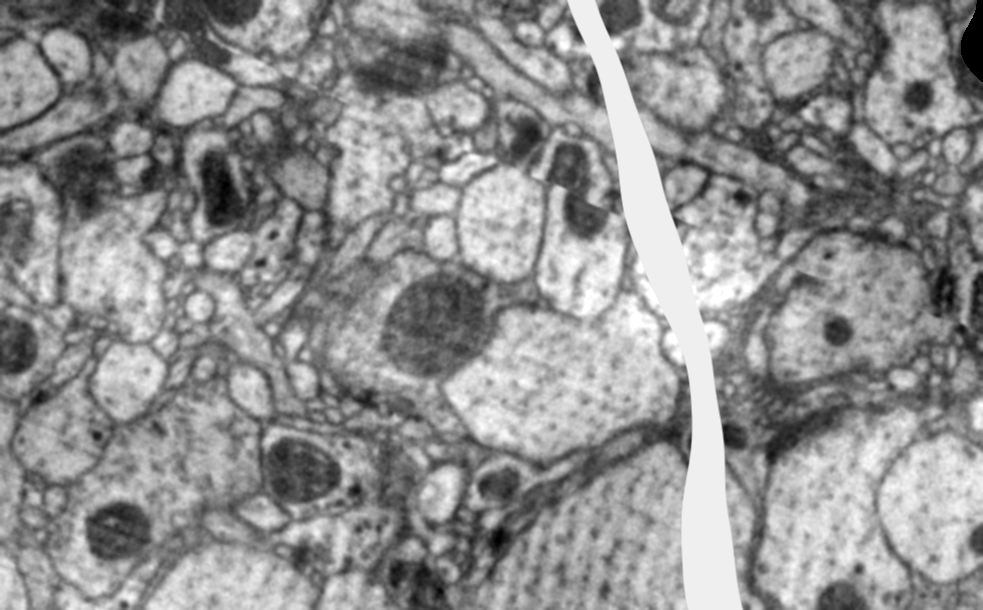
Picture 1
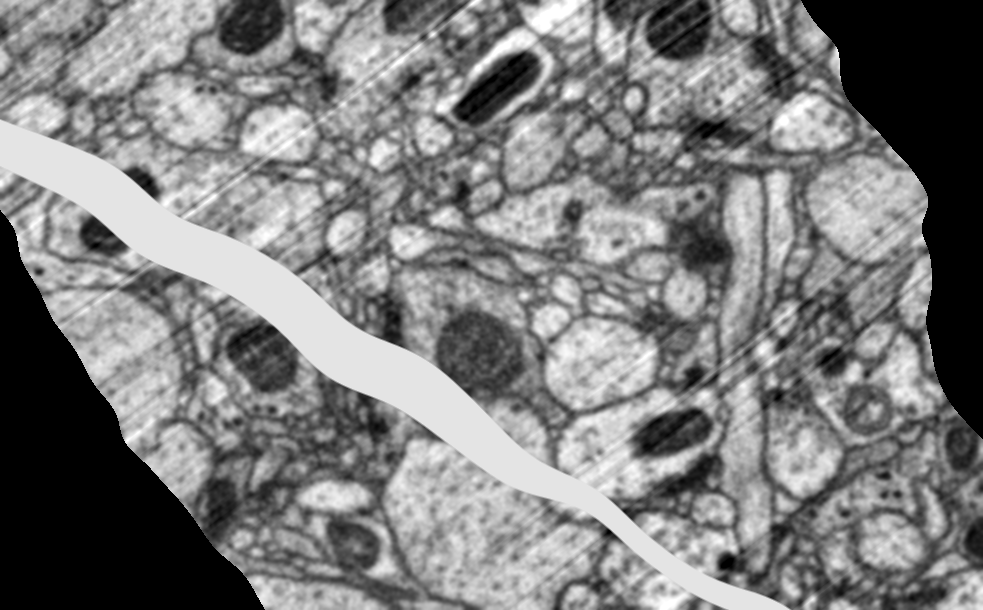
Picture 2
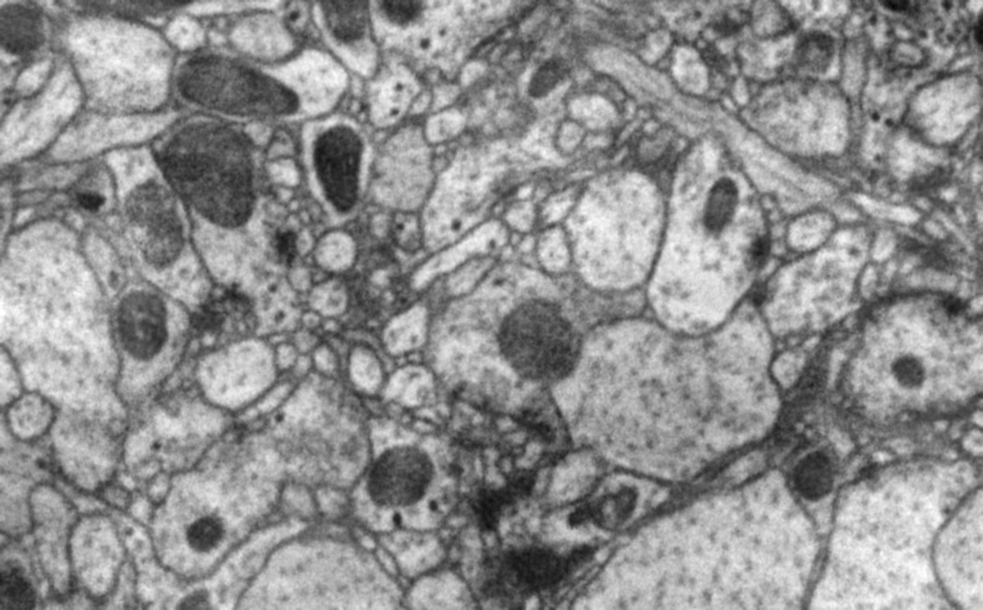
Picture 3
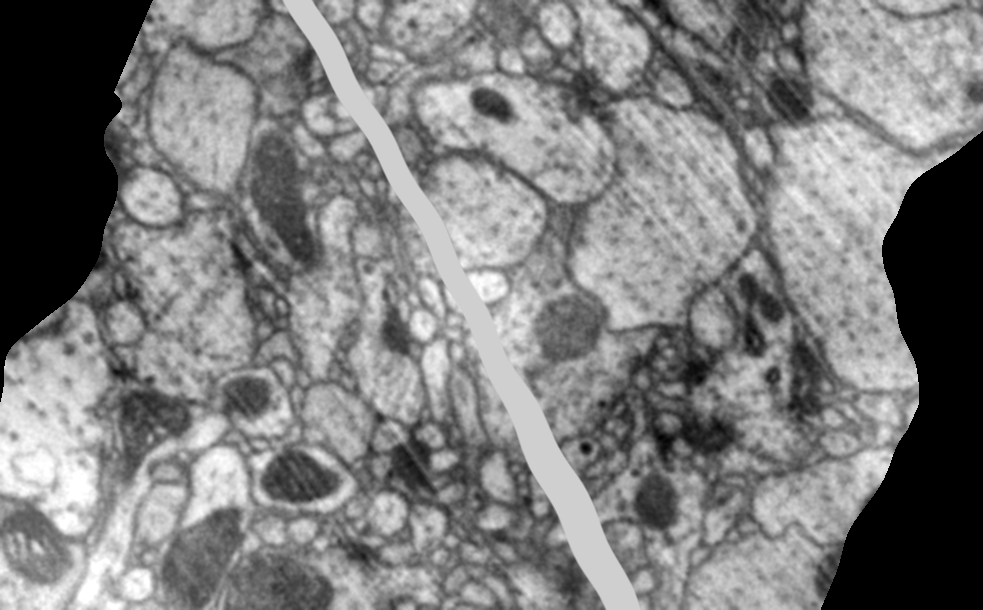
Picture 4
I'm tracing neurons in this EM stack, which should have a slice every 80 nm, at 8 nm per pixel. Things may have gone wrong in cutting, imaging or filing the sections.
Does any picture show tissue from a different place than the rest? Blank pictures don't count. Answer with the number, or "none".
none

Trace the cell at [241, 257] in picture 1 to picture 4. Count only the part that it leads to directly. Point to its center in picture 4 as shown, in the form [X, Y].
[387, 513]

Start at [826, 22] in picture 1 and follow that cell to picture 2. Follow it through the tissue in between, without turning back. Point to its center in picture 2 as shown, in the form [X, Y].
[936, 521]

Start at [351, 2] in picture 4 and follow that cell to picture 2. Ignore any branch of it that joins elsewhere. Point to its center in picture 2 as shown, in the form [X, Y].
[872, 343]

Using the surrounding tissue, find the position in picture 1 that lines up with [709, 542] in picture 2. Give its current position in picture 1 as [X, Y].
[719, 201]

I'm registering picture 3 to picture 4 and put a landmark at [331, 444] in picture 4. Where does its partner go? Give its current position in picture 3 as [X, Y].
[375, 171]

